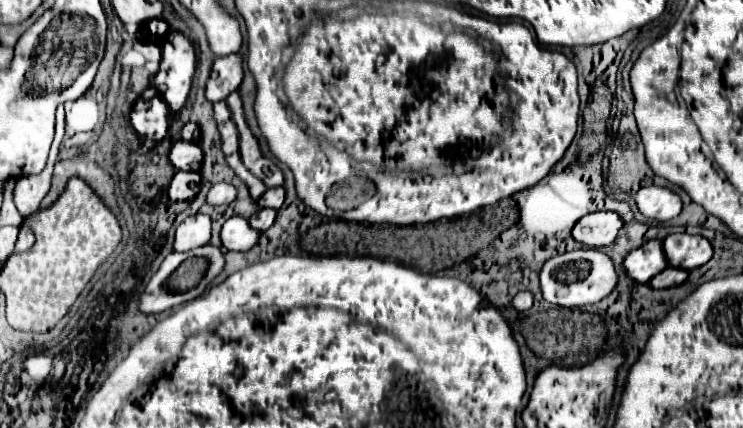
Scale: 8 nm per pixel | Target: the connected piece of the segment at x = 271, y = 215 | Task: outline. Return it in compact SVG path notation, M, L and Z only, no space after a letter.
M262 208L262 210L258 210L258 212L256 212L248 222L252 224L252 228L264 232L264 230L268 230L268 228L274 224L274 218L276 218L276 210Z

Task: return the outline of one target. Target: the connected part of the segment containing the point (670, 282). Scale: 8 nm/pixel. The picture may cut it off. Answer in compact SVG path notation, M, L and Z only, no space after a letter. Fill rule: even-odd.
M668 266L658 276L654 276L650 280L650 284L652 284L652 288L672 288L672 286L680 286L682 282L686 282L686 278L688 278L686 270Z

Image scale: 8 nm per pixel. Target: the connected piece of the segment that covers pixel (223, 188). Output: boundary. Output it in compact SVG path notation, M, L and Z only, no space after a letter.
M220 182L220 184L214 184L208 192L208 202L214 204L214 206L220 206L220 204L228 204L236 198L238 190L232 186L232 184L226 184L226 182Z

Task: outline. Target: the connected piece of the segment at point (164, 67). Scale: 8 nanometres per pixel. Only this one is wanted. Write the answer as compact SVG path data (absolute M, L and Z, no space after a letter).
M168 32L166 40L164 40L164 46L162 46L160 72L154 76L152 86L158 90L160 98L164 98L168 102L168 108L172 112L178 112L186 104L194 74L196 74L196 52L194 52L192 42L182 32Z

